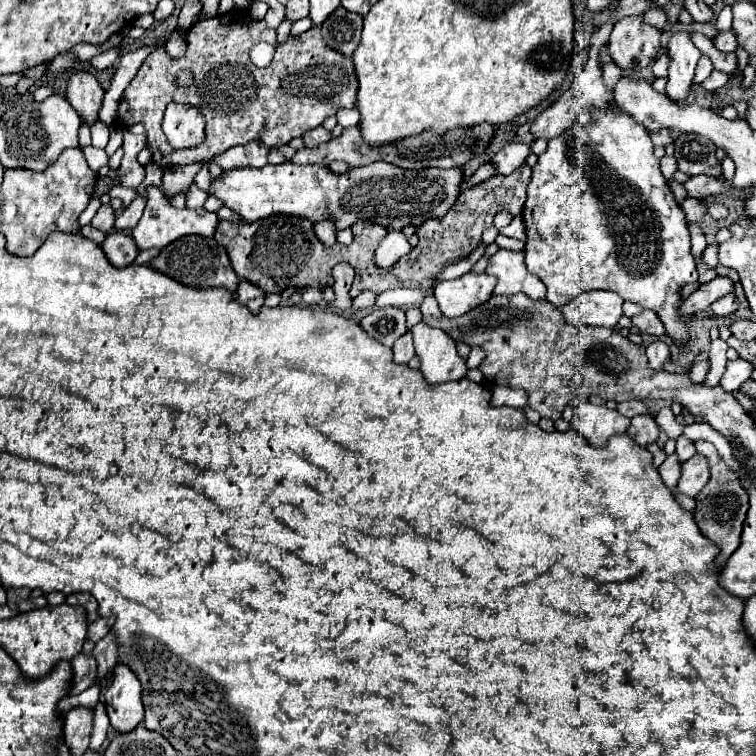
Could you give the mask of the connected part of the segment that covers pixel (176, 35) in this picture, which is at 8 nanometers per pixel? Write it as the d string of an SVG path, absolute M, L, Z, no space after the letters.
M175 30L166 43L166 51L171 58L179 58L185 54L187 36L183 31Z

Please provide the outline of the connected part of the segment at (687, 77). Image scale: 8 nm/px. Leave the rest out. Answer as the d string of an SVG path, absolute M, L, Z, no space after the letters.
M677 31L669 37L667 53L671 55L671 67L667 77L667 97L671 101L683 103L691 93L695 67L703 53L691 43L691 37L683 31Z

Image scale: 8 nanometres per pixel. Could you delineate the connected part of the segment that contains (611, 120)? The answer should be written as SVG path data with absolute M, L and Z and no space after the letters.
M611 109L611 113L595 113L591 127L573 125L567 133L549 139L547 151L539 155L533 167L521 217L527 227L525 265L529 273L545 283L547 301L559 307L585 291L615 291L625 301L653 309L675 345L683 347L689 343L689 325L679 313L683 285L697 281L687 219L661 175L649 131L635 119L619 109Z

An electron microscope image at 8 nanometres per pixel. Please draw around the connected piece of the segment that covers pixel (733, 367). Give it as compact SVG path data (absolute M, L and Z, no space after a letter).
M737 359L737 361L727 361L725 365L725 373L719 381L719 385L725 391L737 391L753 373L753 365L745 359Z

